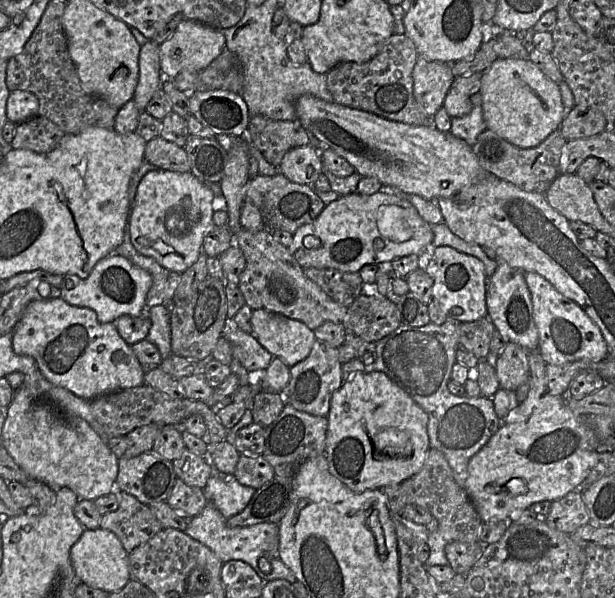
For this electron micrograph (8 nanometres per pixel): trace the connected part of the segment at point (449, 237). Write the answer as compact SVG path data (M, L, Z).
M445 223L432 225L433 241L432 245L447 246L454 248L462 253L478 258L485 267L485 273L488 279L495 273L499 261L490 259L483 248L477 244L467 242L455 235Z

